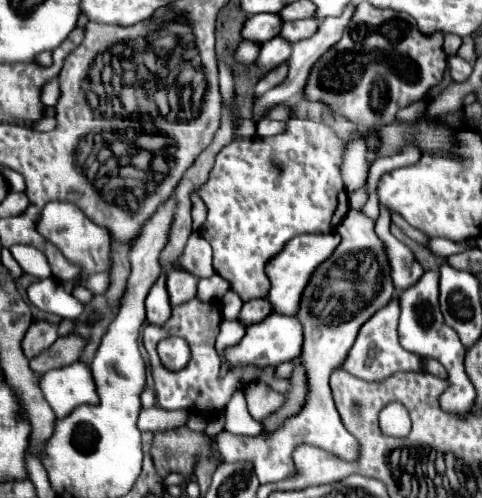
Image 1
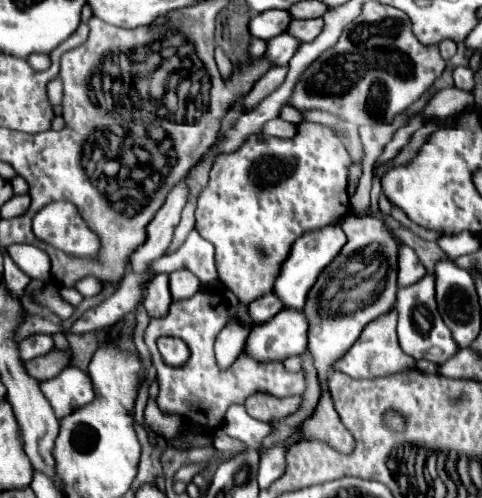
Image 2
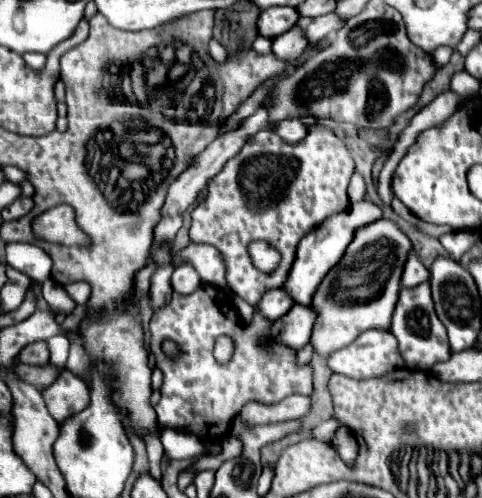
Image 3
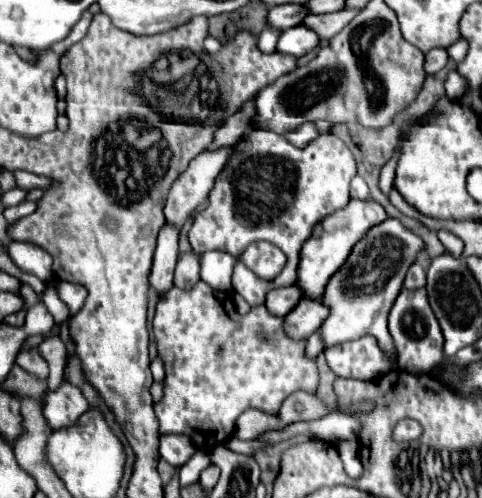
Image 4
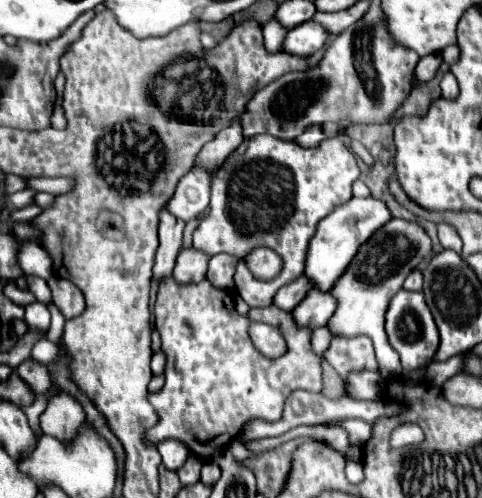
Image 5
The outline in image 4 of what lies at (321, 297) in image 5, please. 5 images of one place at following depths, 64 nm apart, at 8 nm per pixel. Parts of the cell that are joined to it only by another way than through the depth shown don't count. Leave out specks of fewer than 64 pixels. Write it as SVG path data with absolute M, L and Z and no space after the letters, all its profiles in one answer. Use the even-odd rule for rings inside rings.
M302 298L300 304L296 304L296 308L284 318L284 330L292 336L292 340L308 340L326 316L328 308L320 300Z

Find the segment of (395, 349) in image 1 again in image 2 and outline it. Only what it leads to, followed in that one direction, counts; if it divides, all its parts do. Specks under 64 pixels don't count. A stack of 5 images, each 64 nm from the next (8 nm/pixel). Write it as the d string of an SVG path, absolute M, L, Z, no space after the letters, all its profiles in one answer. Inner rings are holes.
M392 308L390 312L386 312L384 316L378 316L376 320L372 320L372 324L368 324L364 328L364 332L360 334L360 338L356 340L356 344L342 356L342 360L338 360L334 364L334 370L340 370L352 378L378 378L374 374L396 374L396 372L404 372L408 368L414 368L414 360L412 356L408 358L400 344L398 344L398 336L396 336L396 310Z

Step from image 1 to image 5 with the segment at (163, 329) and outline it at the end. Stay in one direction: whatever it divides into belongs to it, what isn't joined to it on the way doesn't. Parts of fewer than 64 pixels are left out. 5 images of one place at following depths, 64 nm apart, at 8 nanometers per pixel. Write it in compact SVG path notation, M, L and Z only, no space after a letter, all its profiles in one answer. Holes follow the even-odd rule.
M170 278L160 282L154 316L166 354L166 384L158 394L148 396L160 416L160 422L148 430L148 440L154 444L176 438L198 458L210 460L216 446L238 436L248 420L280 420L284 400L294 390L322 390L322 356L312 352L310 330L296 328L290 312L268 306L240 316L232 296L226 290L212 288L208 280L182 286ZM252 322L264 322L280 330L286 340L286 352L280 358L268 358L252 344L248 336Z

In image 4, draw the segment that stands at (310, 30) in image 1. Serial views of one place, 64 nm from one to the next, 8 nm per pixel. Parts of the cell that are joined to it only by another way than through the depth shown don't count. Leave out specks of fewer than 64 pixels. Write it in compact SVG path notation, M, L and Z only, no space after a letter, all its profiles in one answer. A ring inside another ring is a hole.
M340 10L340 12L332 12L332 14L308 14L304 18L304 24L308 28L314 28L314 32L320 36L322 42L330 40L332 36L336 36L354 16L358 14L358 10Z

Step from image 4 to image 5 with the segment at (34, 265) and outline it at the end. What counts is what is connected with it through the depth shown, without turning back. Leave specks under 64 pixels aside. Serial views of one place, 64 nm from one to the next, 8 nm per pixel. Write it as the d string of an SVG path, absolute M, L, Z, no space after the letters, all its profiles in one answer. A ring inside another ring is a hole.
M20 242L18 264L26 276L32 274L32 276L40 276L44 280L48 280L48 276L52 276L52 258L36 242Z

